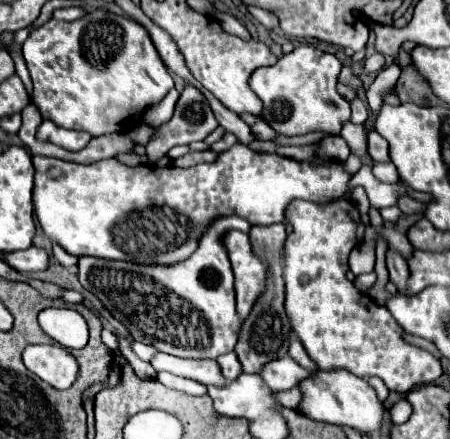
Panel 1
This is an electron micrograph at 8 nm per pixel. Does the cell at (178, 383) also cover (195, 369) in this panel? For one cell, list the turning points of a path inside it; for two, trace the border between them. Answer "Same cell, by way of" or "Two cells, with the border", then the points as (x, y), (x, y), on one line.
Two cells, with the border (157, 372), (166, 371), (176, 376), (183, 376), (207, 387)

